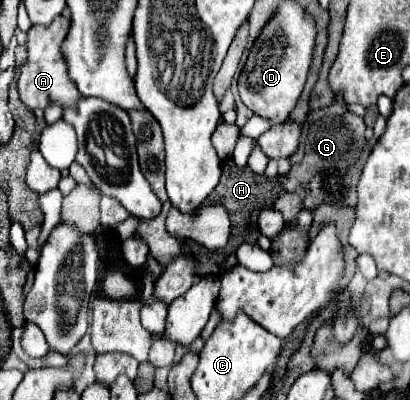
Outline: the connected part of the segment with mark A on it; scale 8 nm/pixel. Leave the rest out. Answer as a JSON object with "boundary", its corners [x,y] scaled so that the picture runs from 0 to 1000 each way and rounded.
{"boundary":[[[139,40],[124,65],[76,65],[76,75],[66,80],[71,140],[66,140],[61,165],[51,170],[41,225],[46,225],[51,255],[76,280],[85,280],[90,270],[115,275],[115,265],[124,265],[124,260],[144,260],[154,275],[178,270],[178,265],[188,265],[193,245],[202,245],[198,235],[188,235],[188,220],[163,185],[163,155],[149,130],[149,115],[168,85],[168,70],[173,70],[173,55],[154,40]]]}

